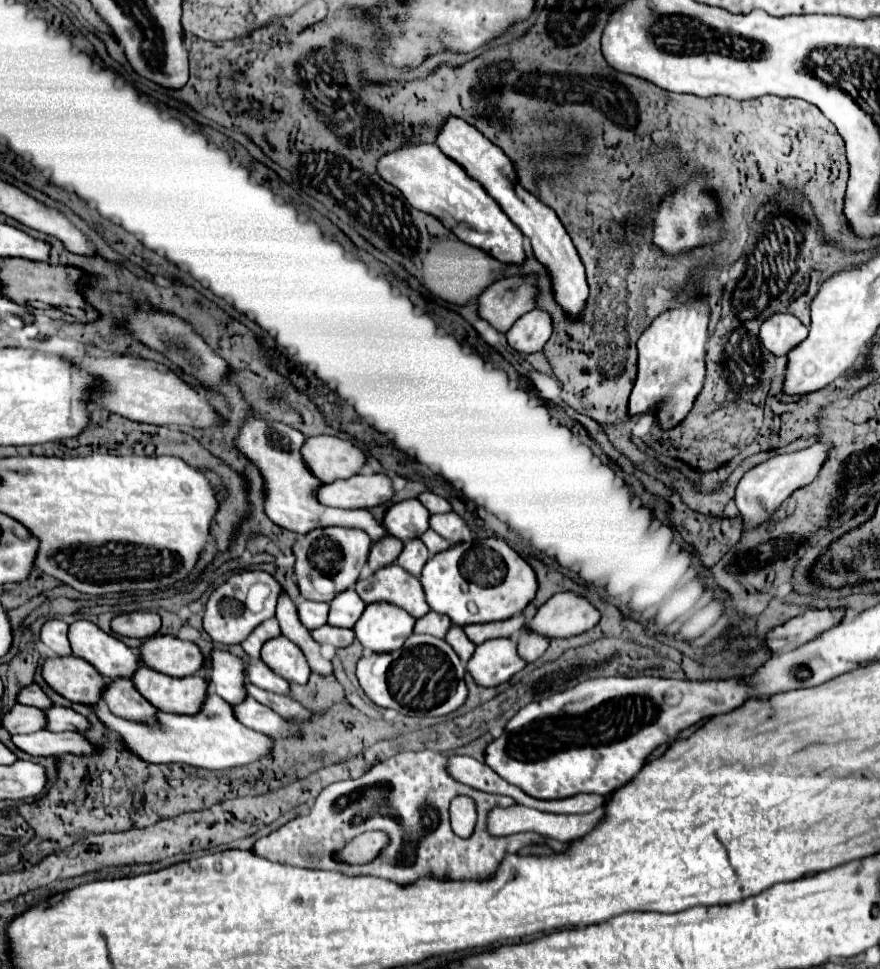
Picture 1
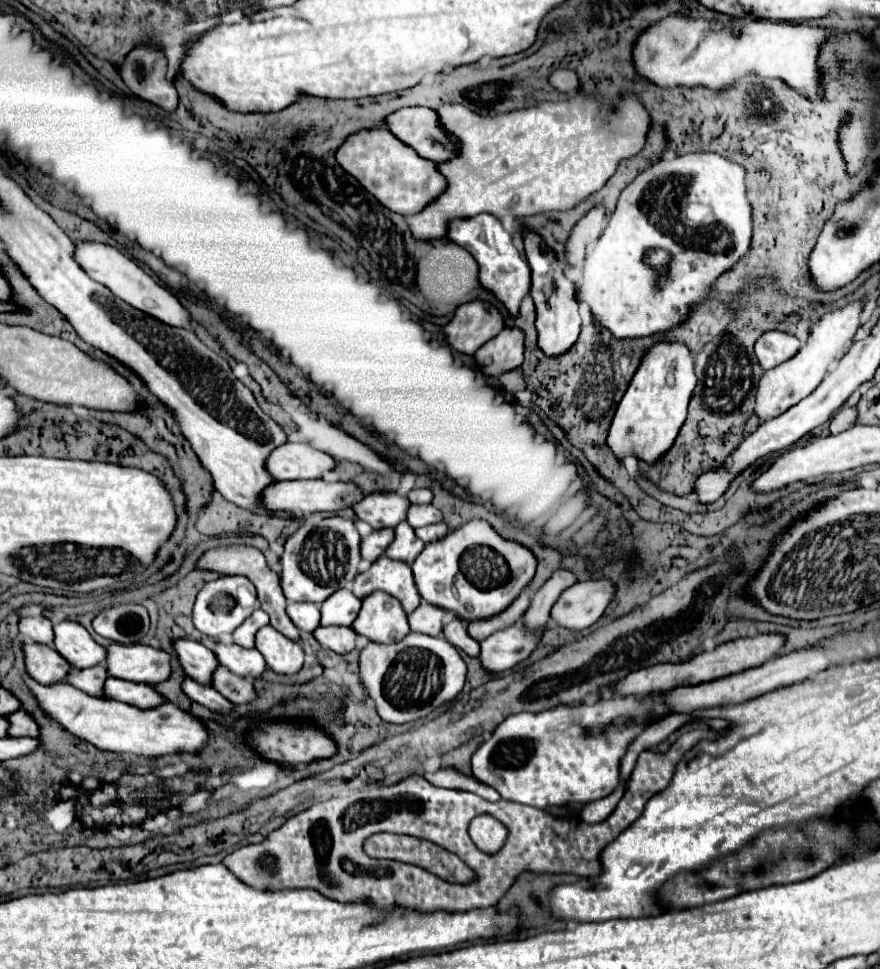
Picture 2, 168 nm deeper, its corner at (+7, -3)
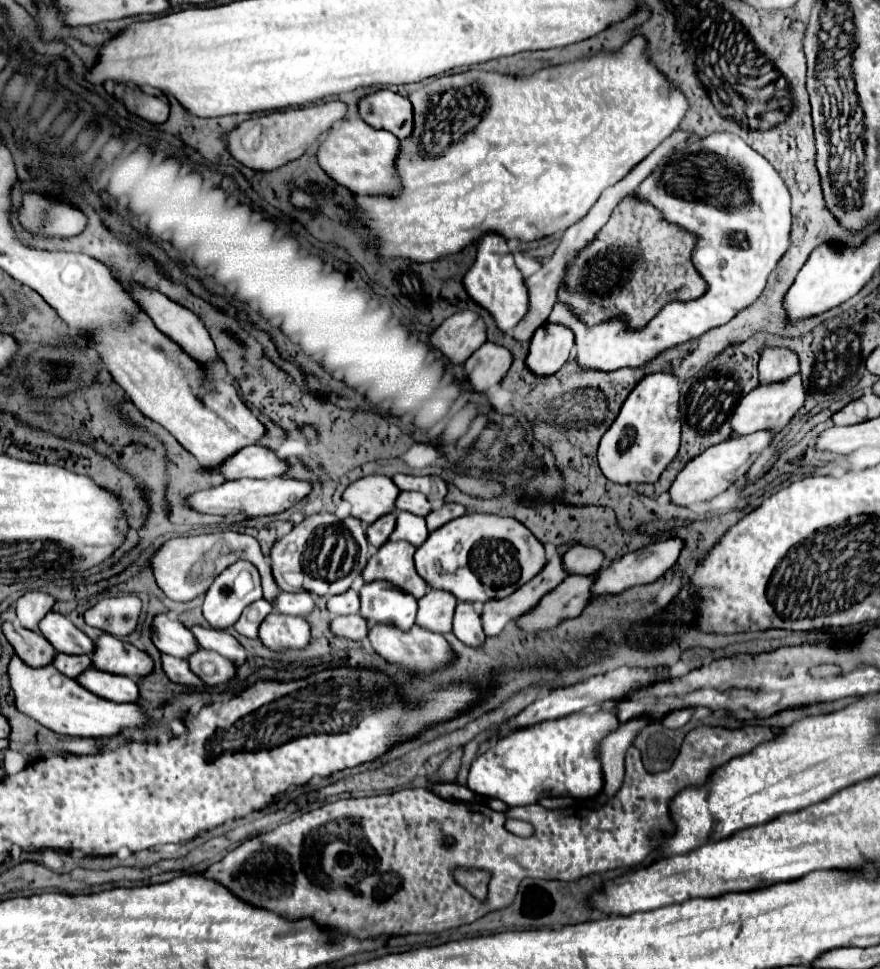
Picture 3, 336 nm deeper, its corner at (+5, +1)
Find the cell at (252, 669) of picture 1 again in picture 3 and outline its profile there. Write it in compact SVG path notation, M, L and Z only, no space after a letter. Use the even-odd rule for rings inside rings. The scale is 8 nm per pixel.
M199 625L193 627L191 631L193 631L195 639L199 641L199 647L209 649L209 651L217 651L219 655L233 661L237 667L247 661L245 647L233 635L229 635L227 631L211 629L211 627L199 627Z

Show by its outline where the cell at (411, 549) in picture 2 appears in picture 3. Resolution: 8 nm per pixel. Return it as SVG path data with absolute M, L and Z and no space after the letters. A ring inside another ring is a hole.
M407 511L397 513L397 527L389 537L391 541L407 541L413 547L421 547L427 537L429 537L429 531L425 527L423 517L415 517Z

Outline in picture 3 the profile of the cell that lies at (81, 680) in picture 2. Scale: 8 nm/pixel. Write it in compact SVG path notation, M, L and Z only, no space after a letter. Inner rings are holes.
M57 653L53 665L67 677L77 679L83 671L91 669L93 661L89 655L65 655L65 653Z

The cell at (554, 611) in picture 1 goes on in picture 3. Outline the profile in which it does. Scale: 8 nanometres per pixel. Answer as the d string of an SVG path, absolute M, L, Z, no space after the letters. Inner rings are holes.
M665 539L665 541L655 541L651 545L645 545L633 553L627 553L615 561L611 561L609 565L603 565L599 569L599 573L595 575L593 579L593 585L591 585L591 599L589 601L595 601L597 597L601 595L607 595L607 593L623 593L631 587L637 587L637 585L647 585L647 583L653 583L657 581L659 577L665 575L665 571L669 571L677 557L679 557L679 551L683 547L683 541L681 539Z

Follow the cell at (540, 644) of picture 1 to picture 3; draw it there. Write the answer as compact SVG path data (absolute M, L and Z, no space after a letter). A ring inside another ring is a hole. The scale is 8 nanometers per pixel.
M573 545L565 555L563 555L563 569L569 575L591 575L597 573L603 567L603 553L591 547L583 545Z

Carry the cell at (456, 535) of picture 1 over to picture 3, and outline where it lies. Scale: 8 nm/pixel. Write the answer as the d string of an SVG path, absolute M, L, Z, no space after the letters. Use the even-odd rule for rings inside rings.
M401 491L397 499L397 511L409 511L419 517L427 517L433 511L433 505L423 497L423 493L409 493Z

